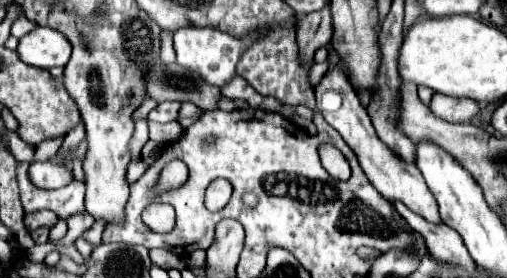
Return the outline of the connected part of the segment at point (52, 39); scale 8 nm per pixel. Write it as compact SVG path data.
M34 27L30 33L26 33L18 43L18 57L40 69L50 67L64 67L70 59L70 43L60 35L60 31L50 27Z

